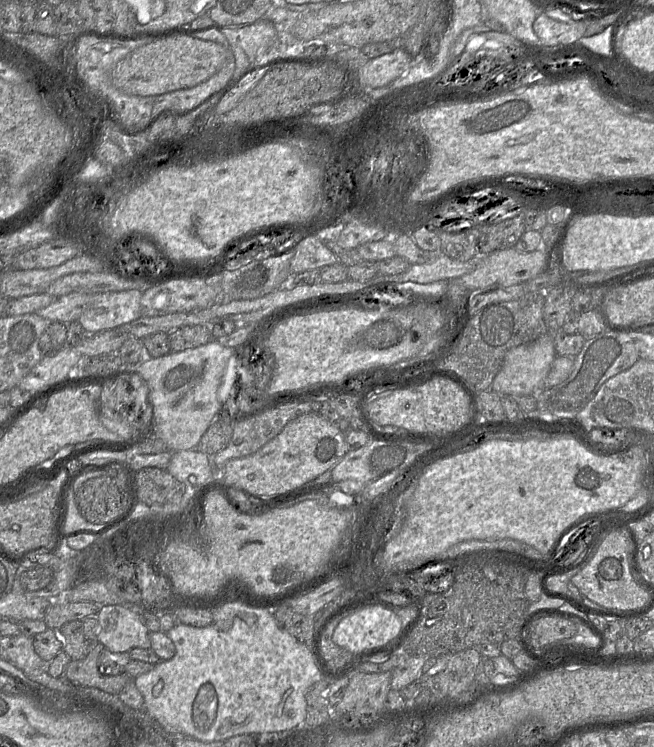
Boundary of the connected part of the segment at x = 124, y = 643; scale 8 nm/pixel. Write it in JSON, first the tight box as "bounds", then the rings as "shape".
{"bounds":[97,605,151,652],"shape":[[[123,605],[99,606],[97,641],[105,649],[129,652],[133,648],[151,648],[149,631],[136,608]]]}

